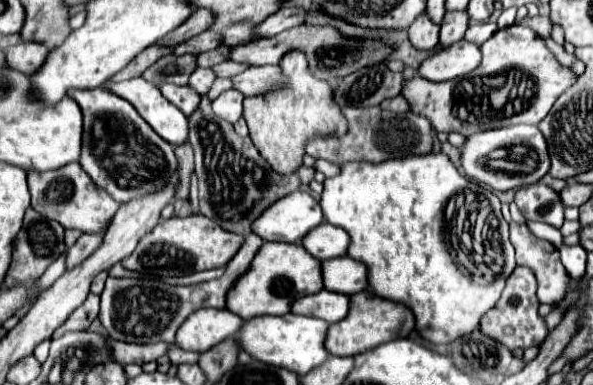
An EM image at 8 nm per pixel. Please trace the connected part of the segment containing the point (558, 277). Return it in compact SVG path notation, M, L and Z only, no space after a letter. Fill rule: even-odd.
M511 223L511 243L517 251L517 265L533 269L537 277L539 301L549 305L563 301L571 277L565 273L557 249L549 241L537 239L527 225L517 223Z

